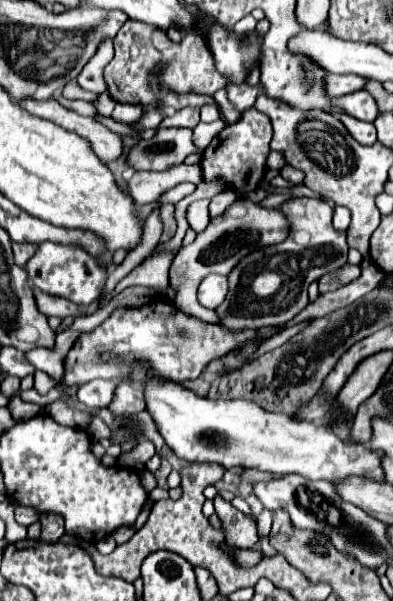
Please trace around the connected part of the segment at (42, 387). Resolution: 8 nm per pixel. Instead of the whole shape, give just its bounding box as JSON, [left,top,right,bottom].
[34,372,56,396]

